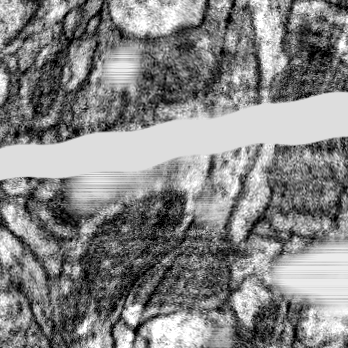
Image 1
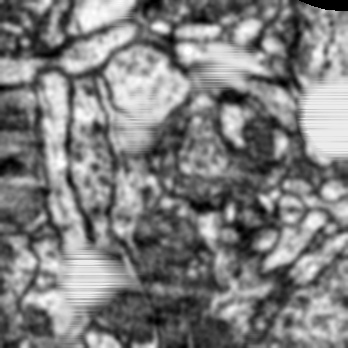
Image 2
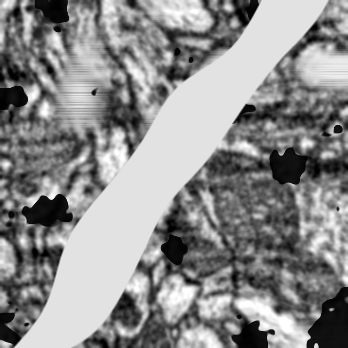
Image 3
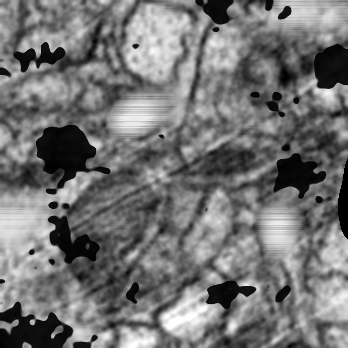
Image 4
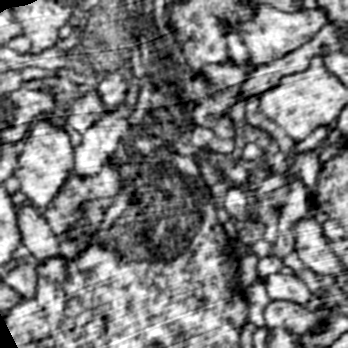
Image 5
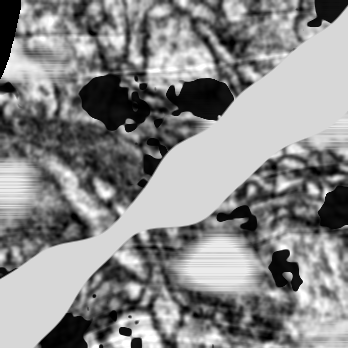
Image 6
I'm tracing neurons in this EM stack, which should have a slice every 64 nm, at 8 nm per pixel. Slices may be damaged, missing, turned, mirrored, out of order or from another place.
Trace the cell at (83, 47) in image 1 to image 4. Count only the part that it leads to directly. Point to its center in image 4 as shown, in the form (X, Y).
(40, 93)

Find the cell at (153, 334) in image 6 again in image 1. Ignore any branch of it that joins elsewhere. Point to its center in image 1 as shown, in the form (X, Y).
(173, 338)

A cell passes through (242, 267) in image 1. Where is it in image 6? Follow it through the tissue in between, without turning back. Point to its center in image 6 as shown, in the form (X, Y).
(135, 290)

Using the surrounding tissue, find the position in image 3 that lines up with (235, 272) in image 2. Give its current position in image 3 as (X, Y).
(312, 202)

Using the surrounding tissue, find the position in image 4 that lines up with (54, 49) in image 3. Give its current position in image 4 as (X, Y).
(245, 117)

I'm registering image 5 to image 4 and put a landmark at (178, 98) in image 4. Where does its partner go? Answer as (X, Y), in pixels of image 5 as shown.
(248, 101)

